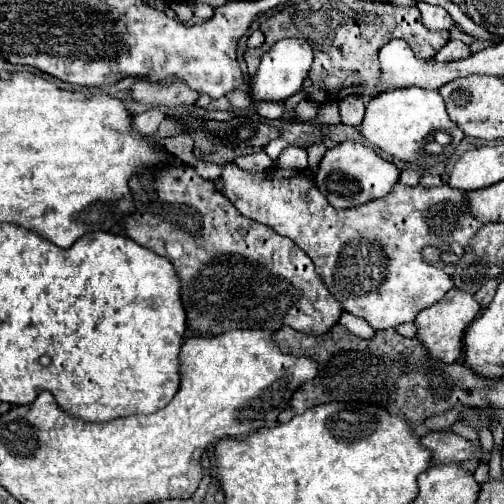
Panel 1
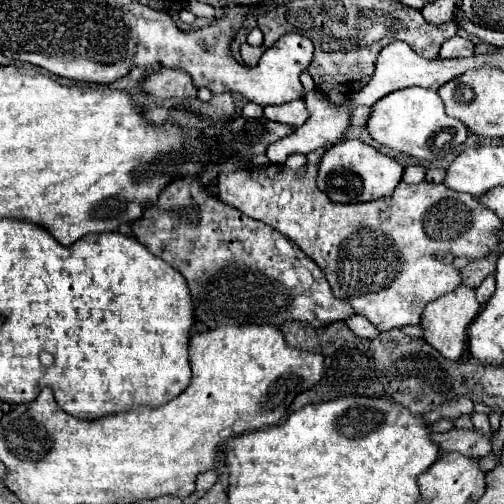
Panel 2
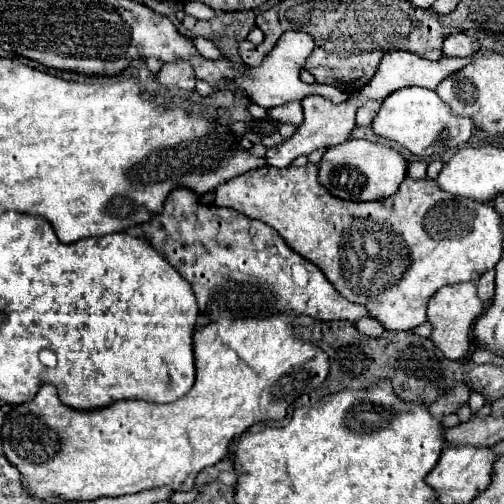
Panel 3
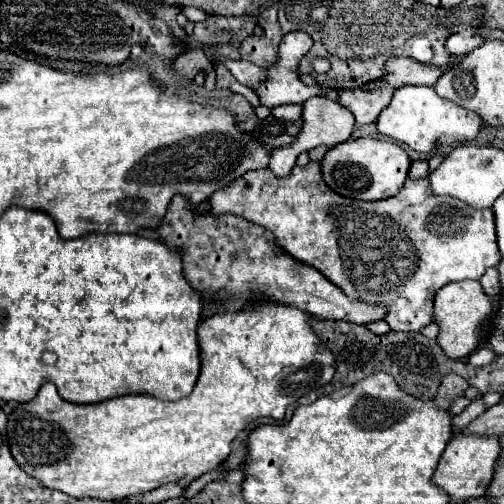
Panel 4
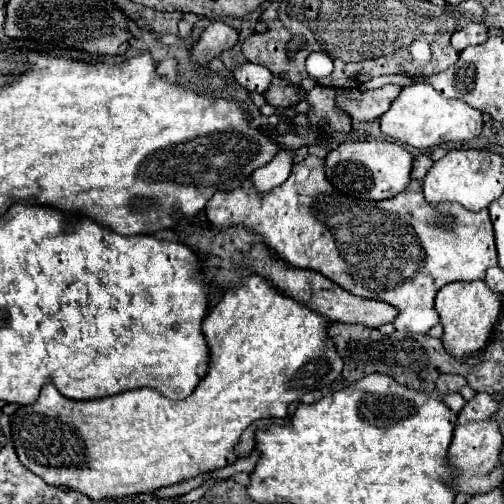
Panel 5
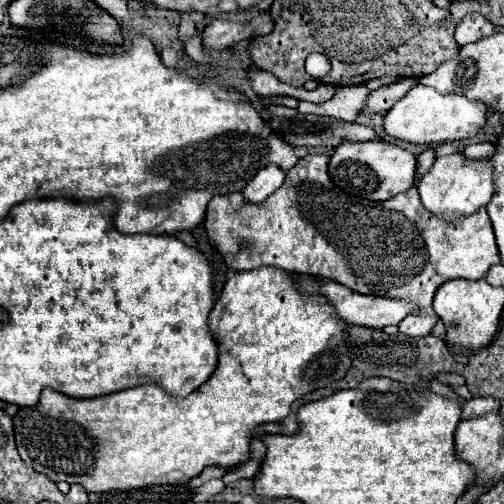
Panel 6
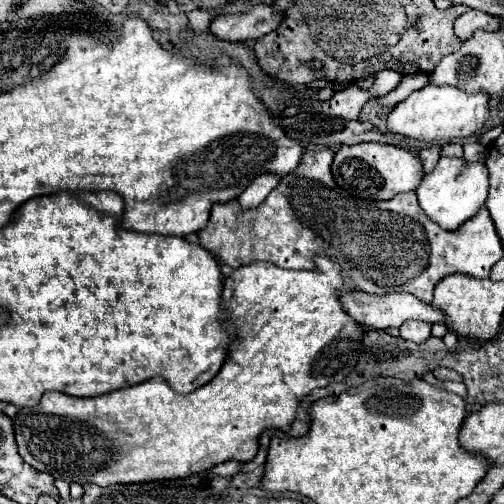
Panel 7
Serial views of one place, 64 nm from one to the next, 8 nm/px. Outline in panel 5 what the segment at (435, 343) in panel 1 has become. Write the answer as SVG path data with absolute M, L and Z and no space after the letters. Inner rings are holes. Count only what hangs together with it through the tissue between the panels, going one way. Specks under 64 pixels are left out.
M482 280L452 282L452 284L442 286L436 294L436 312L444 326L442 344L446 352L452 354L454 358L482 352L500 318L500 310L502 310L500 296L492 294L492 290L488 290Z

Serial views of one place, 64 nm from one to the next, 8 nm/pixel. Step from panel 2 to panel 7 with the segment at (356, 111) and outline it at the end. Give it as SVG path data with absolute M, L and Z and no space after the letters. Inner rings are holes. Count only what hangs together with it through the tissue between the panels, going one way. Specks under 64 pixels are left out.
M410 74L410 76L404 76L402 82L398 84L398 88L392 90L388 96L380 96L378 102L380 102L380 106L392 108L398 102L402 102L408 94L420 90L424 84L428 84L428 74Z

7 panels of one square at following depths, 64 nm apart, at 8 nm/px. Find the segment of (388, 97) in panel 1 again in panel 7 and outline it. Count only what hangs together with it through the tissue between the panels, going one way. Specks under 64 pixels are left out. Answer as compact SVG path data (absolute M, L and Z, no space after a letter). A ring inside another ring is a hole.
M426 84L422 90L412 92L406 100L396 104L388 114L386 128L388 132L424 140L424 142L452 142L454 138L466 138L478 132L490 116L488 96L468 94L452 86L432 86Z

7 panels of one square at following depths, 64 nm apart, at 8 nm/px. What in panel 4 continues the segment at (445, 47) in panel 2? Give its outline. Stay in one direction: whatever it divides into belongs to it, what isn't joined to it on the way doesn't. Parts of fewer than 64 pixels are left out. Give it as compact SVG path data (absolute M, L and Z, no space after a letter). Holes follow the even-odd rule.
M468 28L468 30L462 30L462 32L452 34L452 36L448 38L448 40L446 40L446 50L448 50L450 56L462 58L464 54L472 52L474 48L478 48L478 46L482 46L482 44L484 44L484 40L478 36L478 32L472 30L472 28Z

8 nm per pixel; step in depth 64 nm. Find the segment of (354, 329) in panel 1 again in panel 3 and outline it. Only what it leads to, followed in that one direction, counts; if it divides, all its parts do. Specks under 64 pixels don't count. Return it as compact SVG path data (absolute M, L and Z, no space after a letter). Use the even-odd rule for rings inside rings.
M368 316L362 318L362 320L356 320L354 326L356 326L358 332L362 332L362 334L366 334L366 336L372 336L372 338L382 336L382 332L384 332L384 328L382 328L378 322L374 322L372 318L368 318Z

